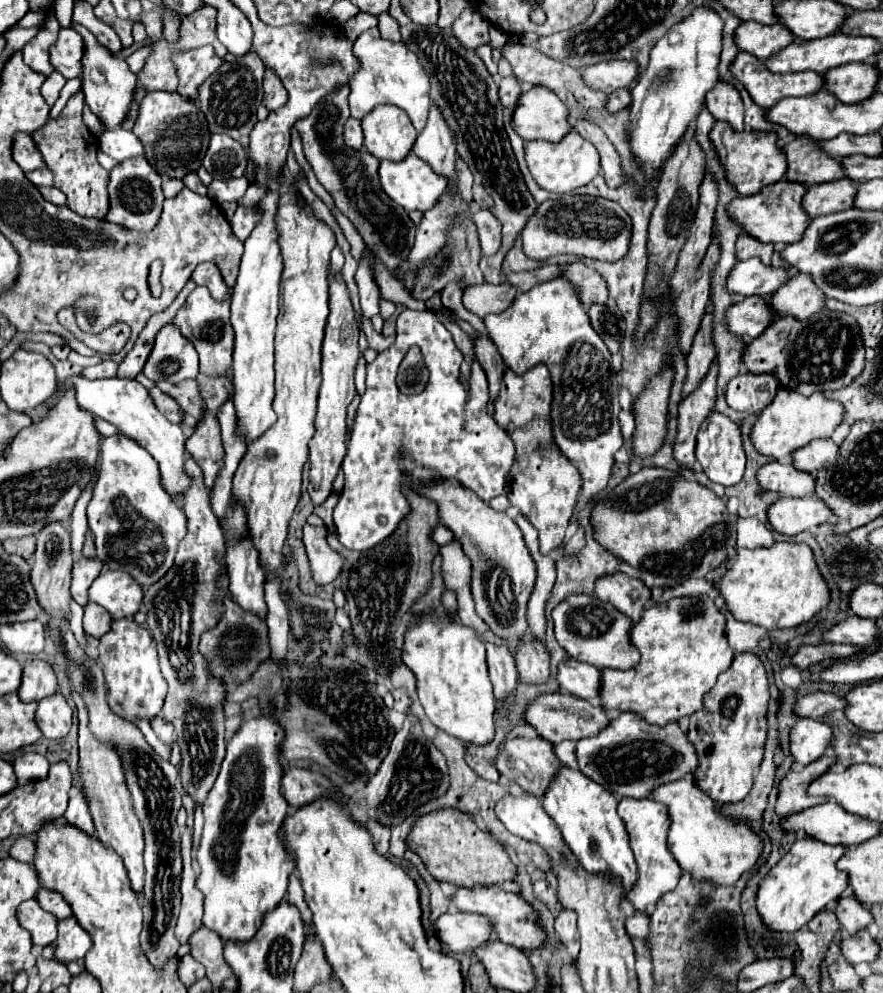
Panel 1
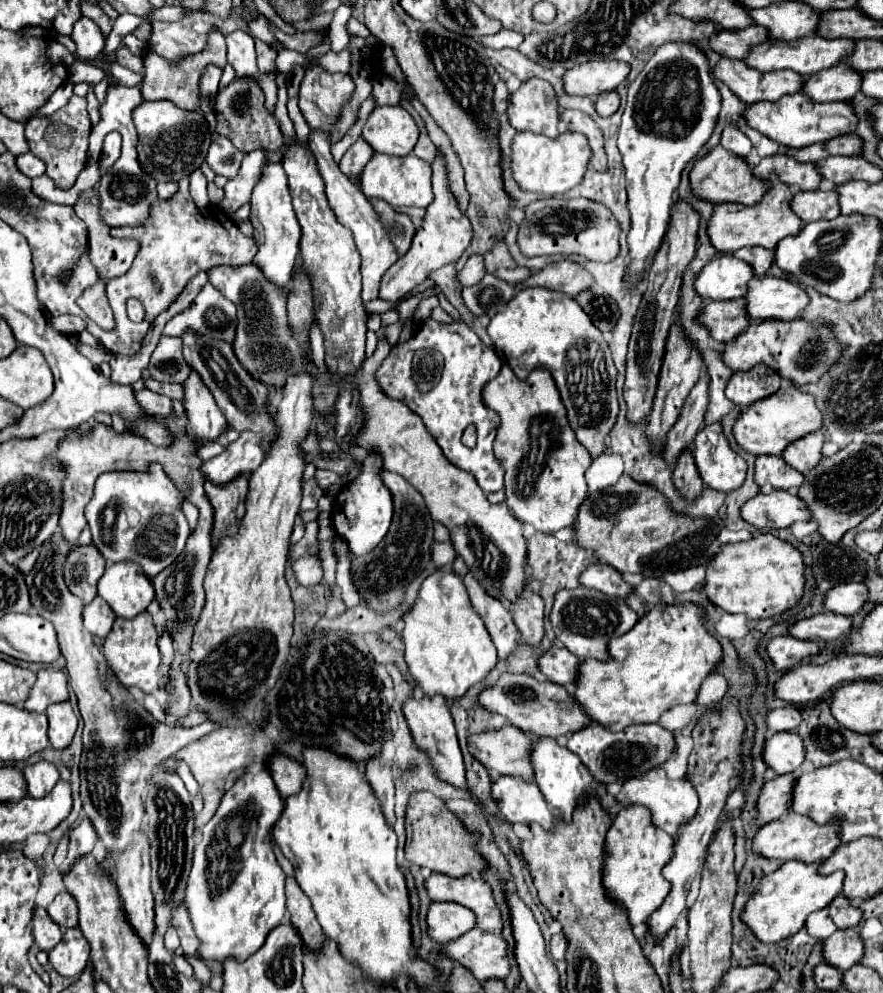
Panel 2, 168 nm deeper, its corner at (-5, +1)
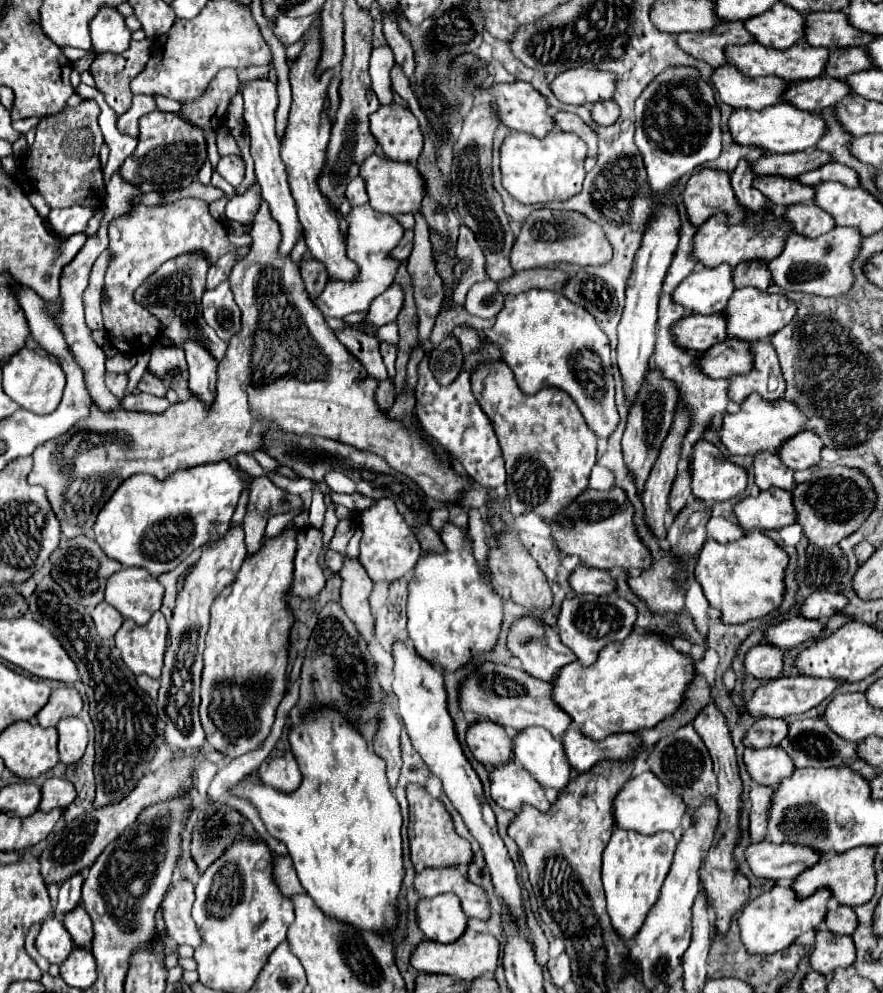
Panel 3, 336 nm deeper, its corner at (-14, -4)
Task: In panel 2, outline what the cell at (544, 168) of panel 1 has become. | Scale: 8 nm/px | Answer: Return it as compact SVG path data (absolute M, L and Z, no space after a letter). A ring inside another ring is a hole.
M562 131L554 139L534 133L516 133L510 143L510 149L510 169L518 187L542 195L562 195L576 187L582 181L590 159L588 139L582 133L570 131Z

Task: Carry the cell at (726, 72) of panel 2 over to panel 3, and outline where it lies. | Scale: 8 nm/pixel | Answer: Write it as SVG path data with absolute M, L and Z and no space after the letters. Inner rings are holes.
M731 64L717 68L711 82L725 104L751 110L763 110L767 106L779 104L783 100L783 92L787 90L787 82L783 78L749 78Z

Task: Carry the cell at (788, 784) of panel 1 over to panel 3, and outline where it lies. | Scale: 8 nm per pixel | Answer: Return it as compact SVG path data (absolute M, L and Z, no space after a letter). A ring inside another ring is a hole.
M753 784L749 798L751 798L751 840L761 842L767 838L767 822L769 822L769 808L773 802L775 790L769 786Z

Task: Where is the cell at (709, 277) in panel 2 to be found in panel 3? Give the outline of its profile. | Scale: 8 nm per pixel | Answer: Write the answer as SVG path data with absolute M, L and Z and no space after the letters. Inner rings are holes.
M719 264L715 268L701 266L677 286L673 300L689 312L721 314L725 312L733 292L733 268L729 264Z

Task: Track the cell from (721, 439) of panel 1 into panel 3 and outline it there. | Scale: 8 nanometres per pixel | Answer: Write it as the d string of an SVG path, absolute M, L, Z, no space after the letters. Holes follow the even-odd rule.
M709 442L695 446L689 466L693 474L693 496L707 504L731 500L747 486L747 470L727 460Z

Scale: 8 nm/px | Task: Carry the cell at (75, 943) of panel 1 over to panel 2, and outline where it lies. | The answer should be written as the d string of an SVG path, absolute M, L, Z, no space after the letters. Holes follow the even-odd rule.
M66 929L62 941L48 953L50 965L64 977L78 977L88 965L90 945L80 929Z

